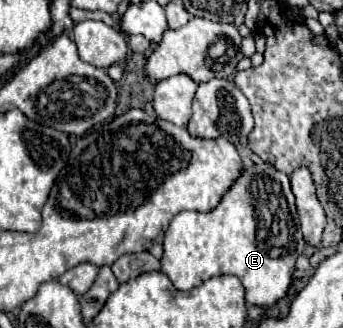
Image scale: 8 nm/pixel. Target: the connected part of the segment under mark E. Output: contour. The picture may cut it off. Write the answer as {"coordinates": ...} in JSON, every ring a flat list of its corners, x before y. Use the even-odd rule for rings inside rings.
{"coordinates":[[245,159,239,179,213,211,181,211,173,217,163,239,161,269,181,291,199,287,211,277,235,275,245,287,247,305,271,307,275,301,285,297,295,261,303,251,305,239,299,231,299,215,289,177,283,175,283,171,277,171,271,163,253,163]]}

